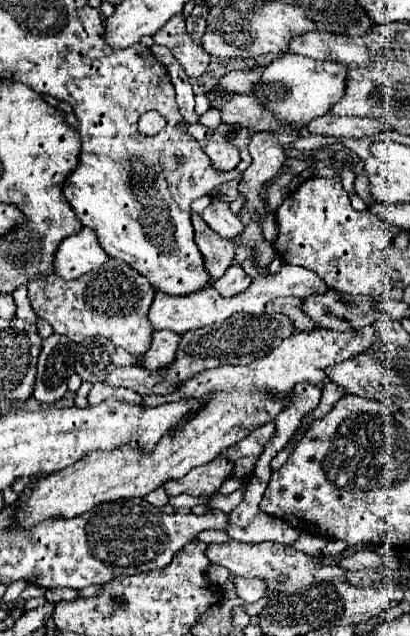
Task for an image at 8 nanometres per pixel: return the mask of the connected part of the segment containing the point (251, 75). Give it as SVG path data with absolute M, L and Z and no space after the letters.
M261 67L253 69L253 71L231 71L227 73L217 89L219 91L229 91L229 93L243 93L243 95L251 95L251 85L255 85L255 81L259 81L259 73L261 73Z

